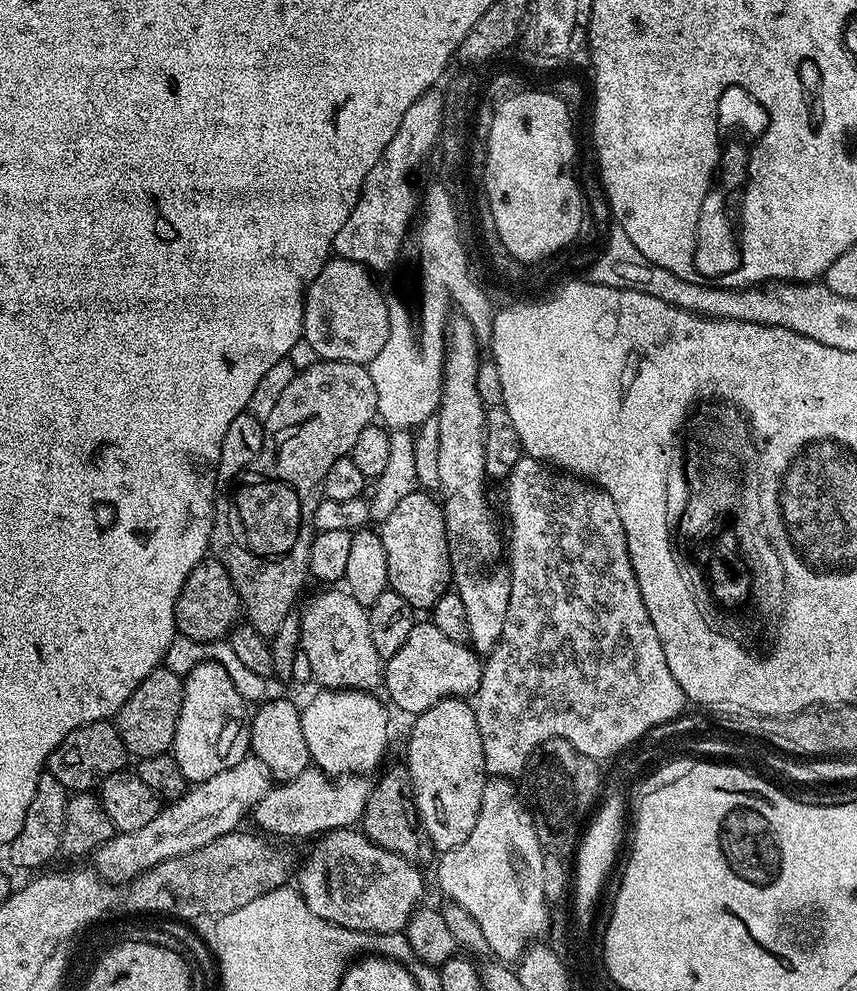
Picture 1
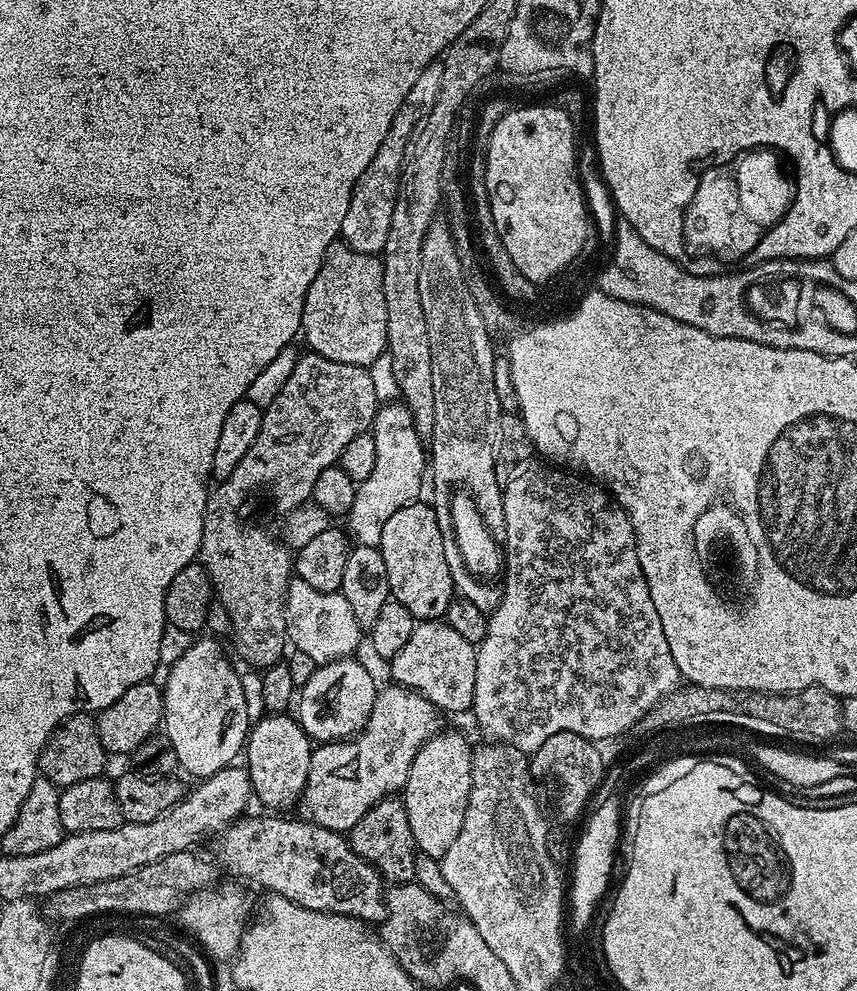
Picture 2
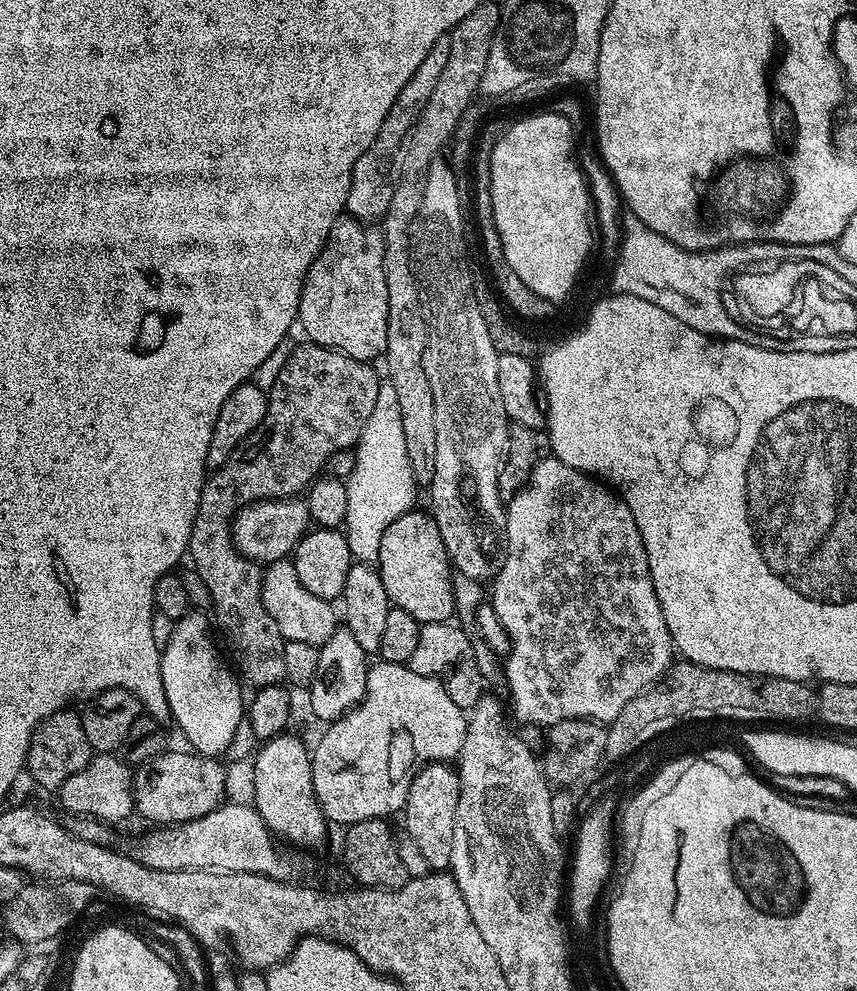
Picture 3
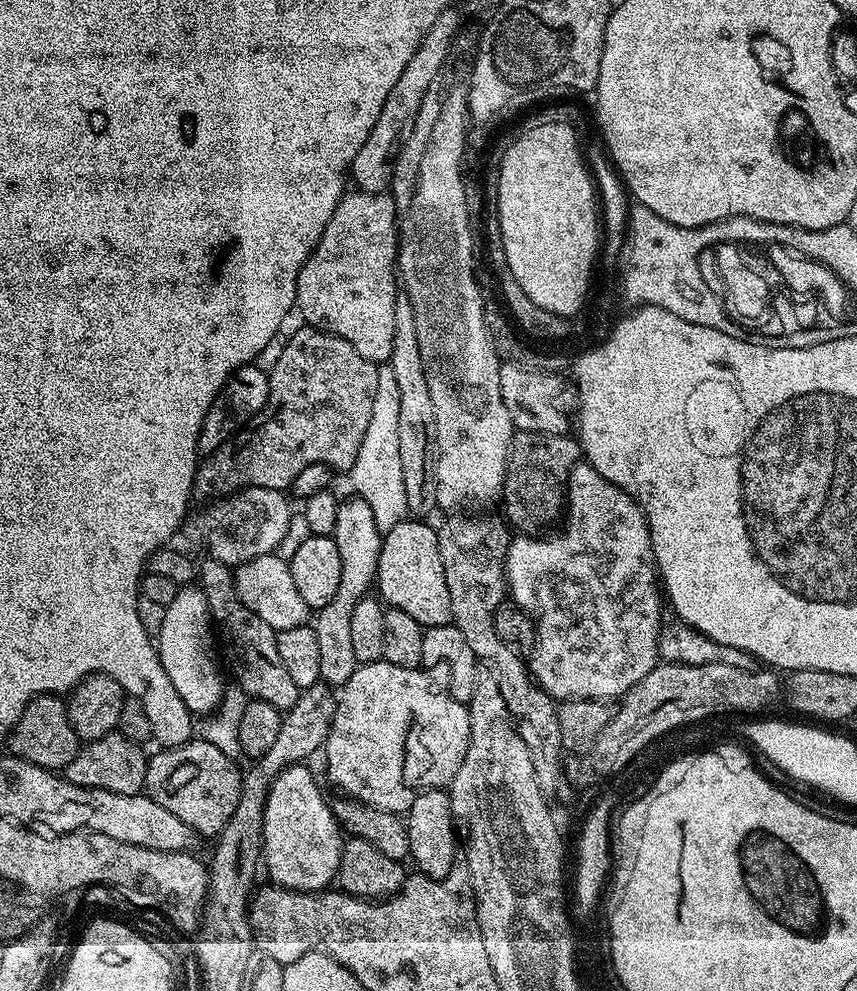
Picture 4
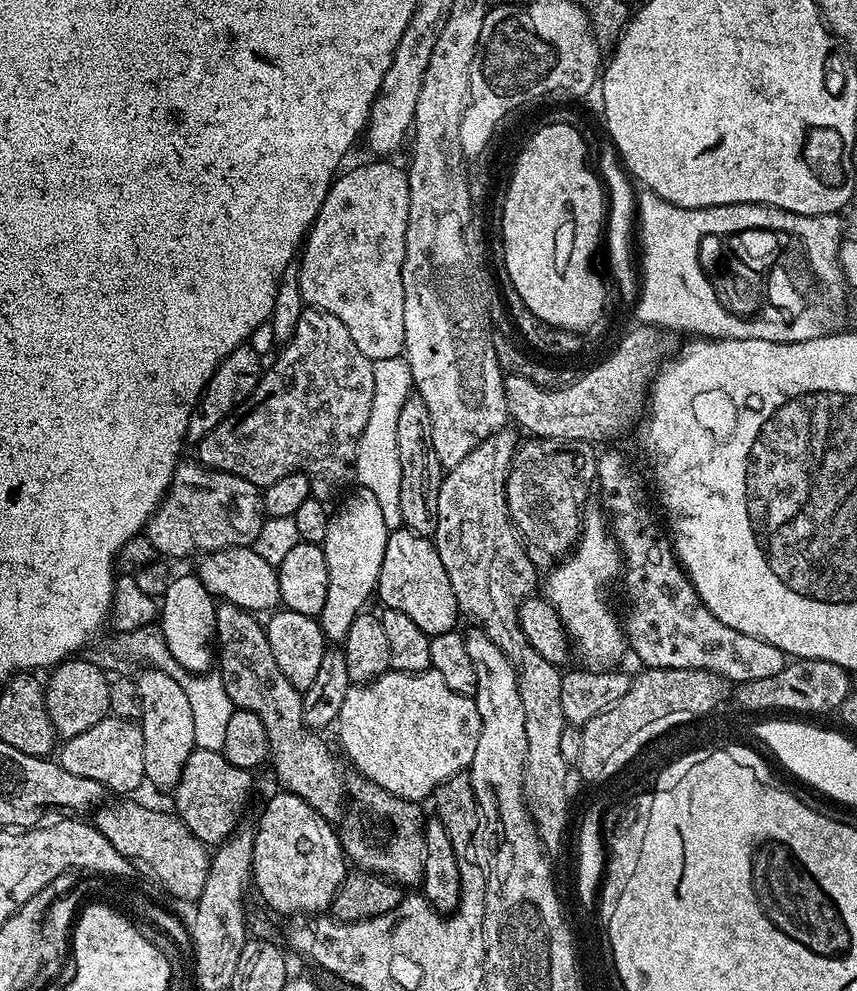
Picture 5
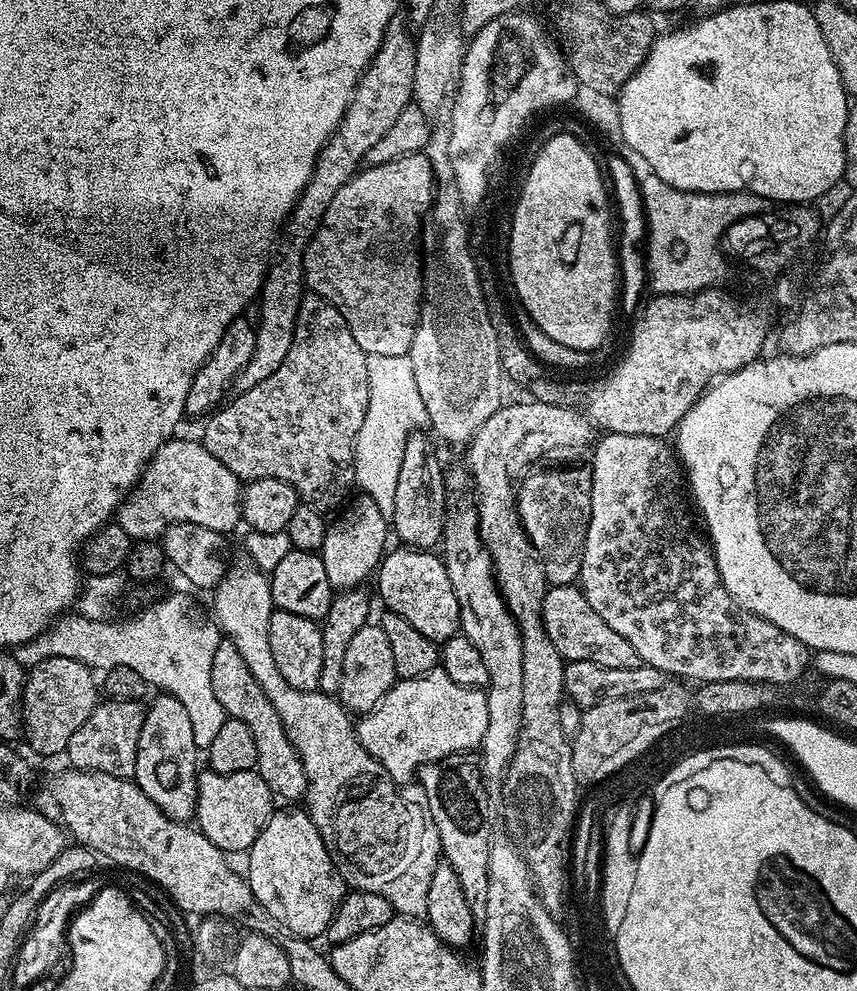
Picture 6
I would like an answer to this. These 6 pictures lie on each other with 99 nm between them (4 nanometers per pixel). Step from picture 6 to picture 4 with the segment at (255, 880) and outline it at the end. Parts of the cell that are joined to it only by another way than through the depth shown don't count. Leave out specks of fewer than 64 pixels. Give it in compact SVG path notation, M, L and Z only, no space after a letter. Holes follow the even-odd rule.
M303 763L293 764L287 772L280 772L270 786L264 803L264 838L262 841L262 864L268 867L267 879L277 888L289 888L295 892L322 892L340 871L342 828L334 819L331 803L316 796L316 784L308 780Z

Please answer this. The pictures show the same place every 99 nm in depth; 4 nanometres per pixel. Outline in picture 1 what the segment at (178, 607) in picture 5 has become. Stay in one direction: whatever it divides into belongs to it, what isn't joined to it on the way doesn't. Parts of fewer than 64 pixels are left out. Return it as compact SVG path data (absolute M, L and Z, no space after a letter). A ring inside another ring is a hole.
M204 660L183 677L184 693L170 749L184 779L199 782L230 770L250 752L250 708L220 663Z

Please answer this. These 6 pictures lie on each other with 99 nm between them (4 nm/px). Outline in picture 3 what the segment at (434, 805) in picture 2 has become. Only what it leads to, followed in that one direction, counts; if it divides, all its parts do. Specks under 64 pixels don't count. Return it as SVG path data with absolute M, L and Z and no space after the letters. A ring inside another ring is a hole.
M437 762L425 764L410 782L408 797L404 803L402 819L403 831L414 838L429 869L444 870L452 863L454 854L454 814L458 814L458 794L460 793L460 773L451 763Z

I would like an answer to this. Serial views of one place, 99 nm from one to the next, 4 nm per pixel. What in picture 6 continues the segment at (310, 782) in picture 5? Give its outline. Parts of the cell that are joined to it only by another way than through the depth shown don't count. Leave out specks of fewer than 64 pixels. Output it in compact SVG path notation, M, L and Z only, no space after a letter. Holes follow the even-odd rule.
M227 638L221 639L218 650L214 650L210 686L214 686L214 695L218 702L222 702L225 717L246 722L246 726L250 726L250 734L254 734L254 742L258 745L255 771L260 773L262 782L270 786L273 797L303 801L308 791L308 779L296 747L292 745L282 726L282 718L278 718L278 710L274 710L270 698L266 698L262 686L258 686L254 674L250 672L250 666L246 666L242 654Z

